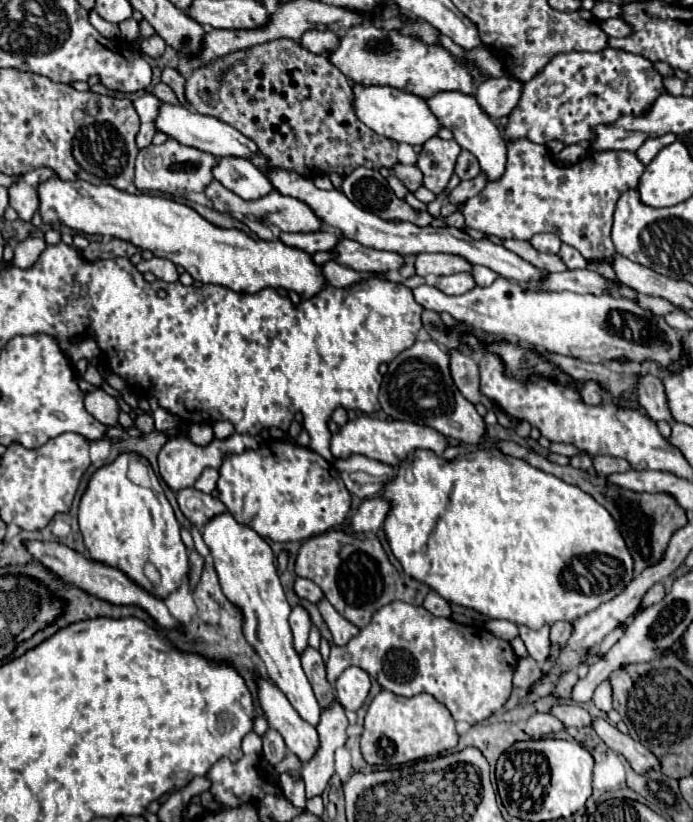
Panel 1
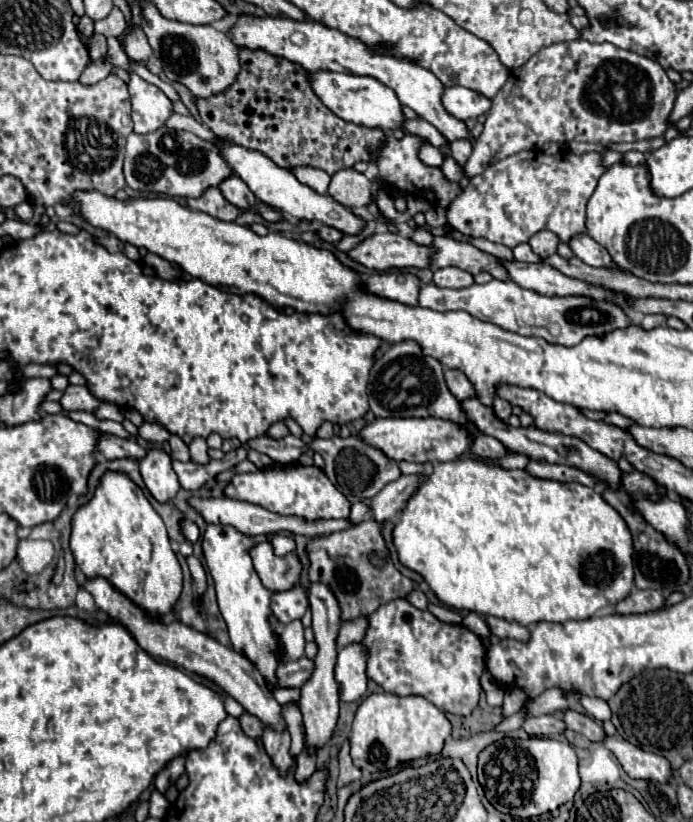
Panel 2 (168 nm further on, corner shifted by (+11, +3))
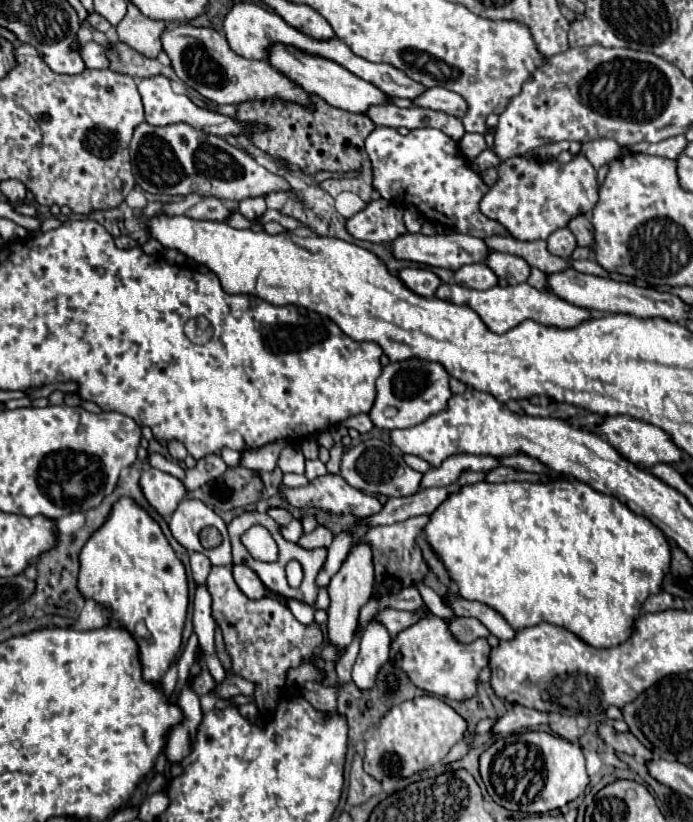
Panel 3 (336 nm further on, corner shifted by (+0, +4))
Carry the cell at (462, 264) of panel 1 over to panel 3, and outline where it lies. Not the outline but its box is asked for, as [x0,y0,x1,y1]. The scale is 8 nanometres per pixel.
[485,251,531,285]

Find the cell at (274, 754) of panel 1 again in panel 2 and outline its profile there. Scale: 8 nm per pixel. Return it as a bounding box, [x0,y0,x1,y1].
[240,712,264,738]

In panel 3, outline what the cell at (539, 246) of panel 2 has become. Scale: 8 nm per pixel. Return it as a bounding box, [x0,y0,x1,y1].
[547,227,577,259]

